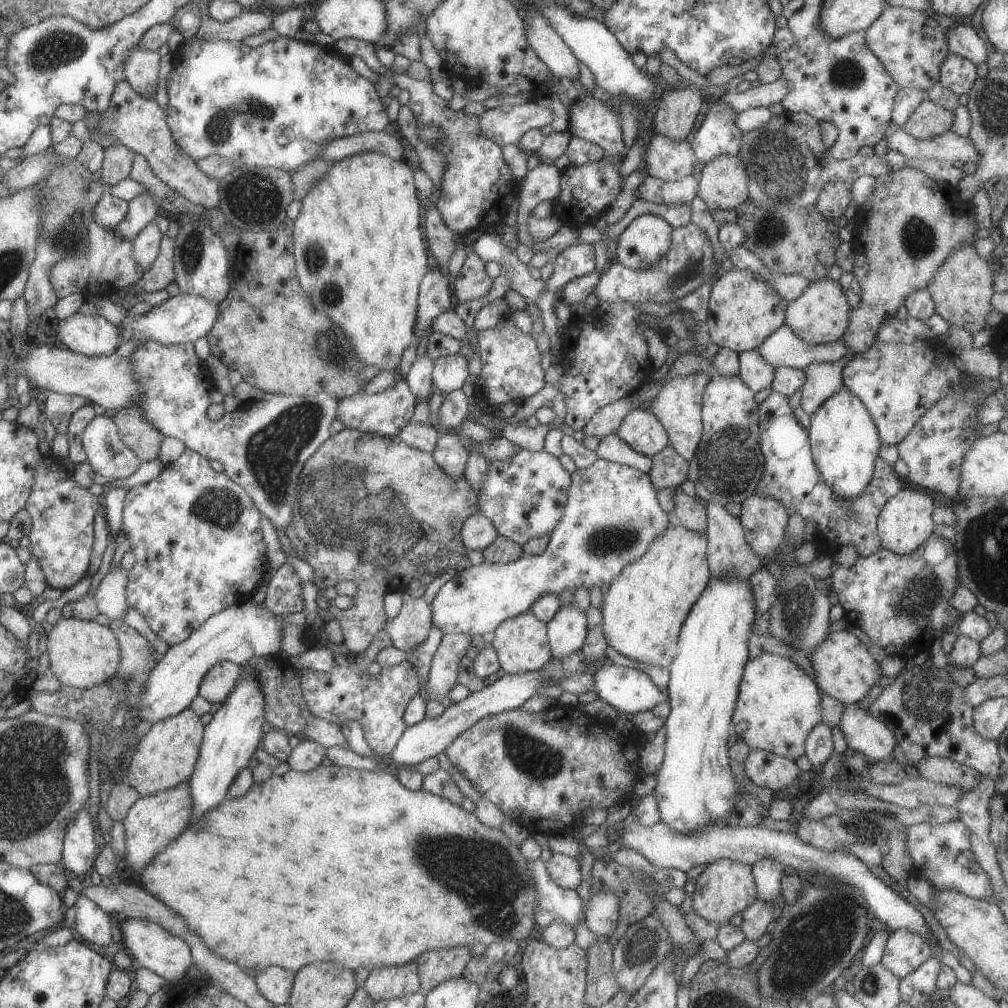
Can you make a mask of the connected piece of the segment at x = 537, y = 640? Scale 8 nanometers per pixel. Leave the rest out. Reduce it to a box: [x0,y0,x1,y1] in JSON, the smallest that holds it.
[492,612,552,675]

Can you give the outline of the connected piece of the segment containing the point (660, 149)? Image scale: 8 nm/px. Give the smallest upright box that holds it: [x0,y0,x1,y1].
[644,133,699,181]

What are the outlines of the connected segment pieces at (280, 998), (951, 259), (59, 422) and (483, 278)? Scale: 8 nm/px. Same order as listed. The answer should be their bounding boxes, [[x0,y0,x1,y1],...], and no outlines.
[[257,966,294,1005],[926,243,993,335],[40,390,87,435],[450,252,492,303]]

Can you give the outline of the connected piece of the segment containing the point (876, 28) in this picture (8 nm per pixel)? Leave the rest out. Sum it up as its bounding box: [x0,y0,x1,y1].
[864,6,949,92]

